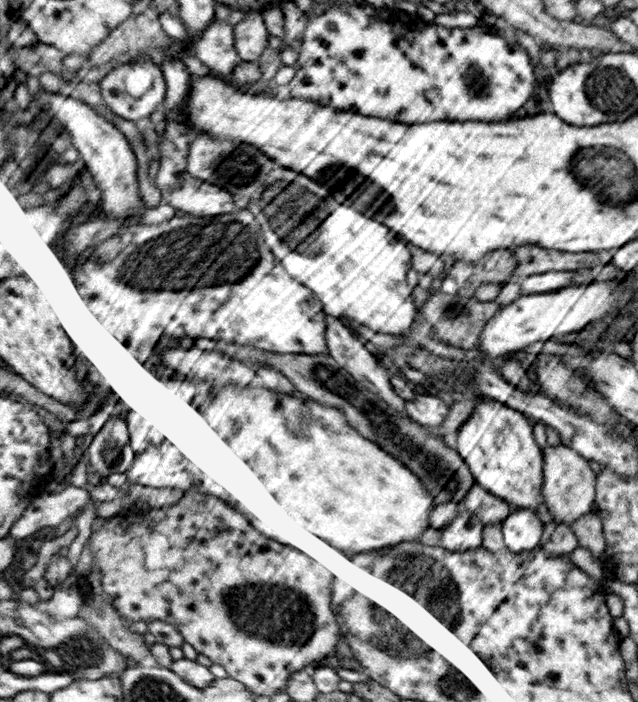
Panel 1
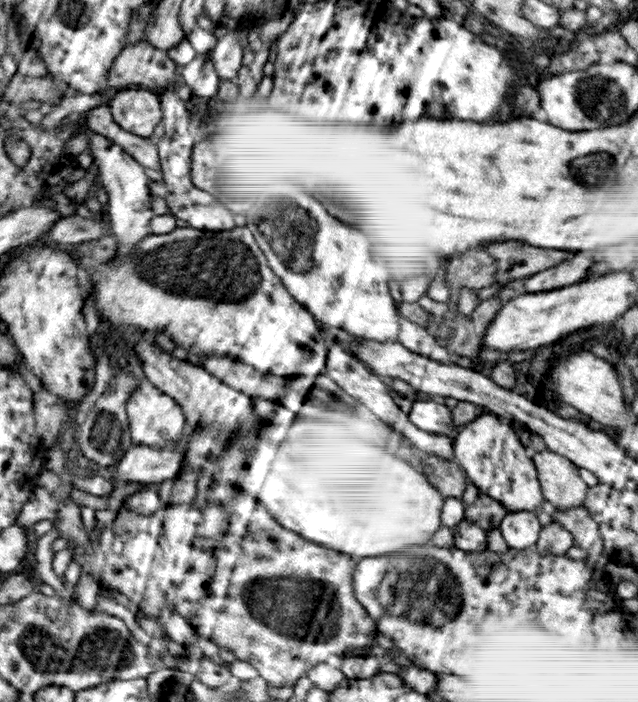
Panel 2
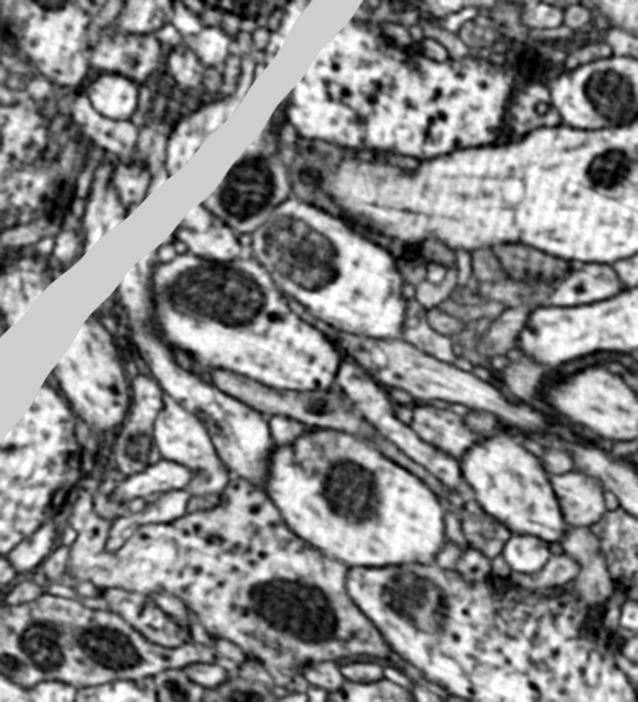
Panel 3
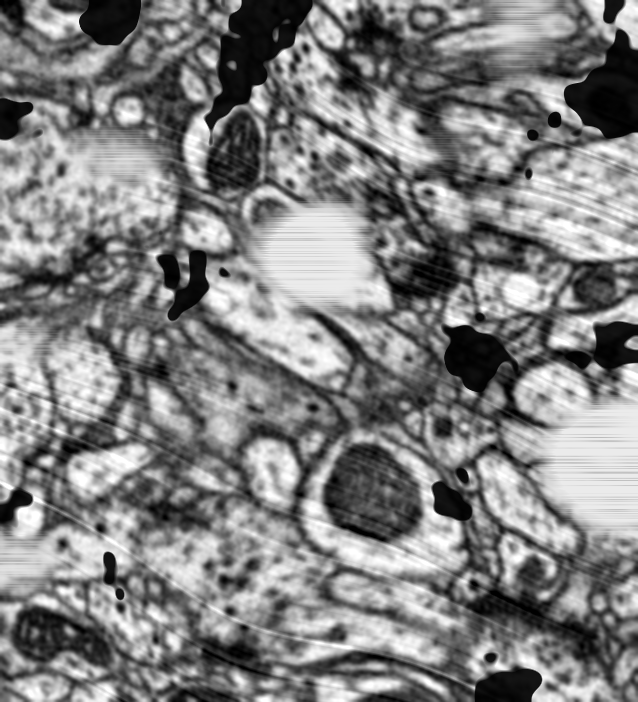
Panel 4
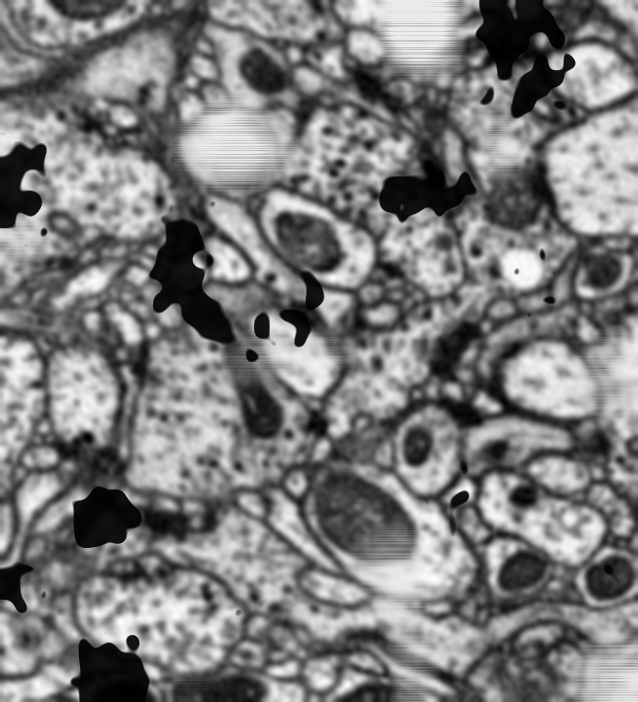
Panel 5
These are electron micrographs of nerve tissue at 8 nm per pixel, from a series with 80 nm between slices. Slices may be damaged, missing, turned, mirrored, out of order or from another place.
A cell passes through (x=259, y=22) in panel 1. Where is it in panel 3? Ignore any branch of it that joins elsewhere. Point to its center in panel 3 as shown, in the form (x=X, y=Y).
(x=213, y=45)

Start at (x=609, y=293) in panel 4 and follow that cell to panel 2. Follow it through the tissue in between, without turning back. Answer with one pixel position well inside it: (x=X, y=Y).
(x=566, y=274)

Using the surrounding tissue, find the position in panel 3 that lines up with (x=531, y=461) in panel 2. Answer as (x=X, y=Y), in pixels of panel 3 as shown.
(x=548, y=482)

